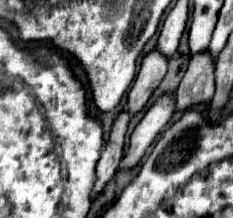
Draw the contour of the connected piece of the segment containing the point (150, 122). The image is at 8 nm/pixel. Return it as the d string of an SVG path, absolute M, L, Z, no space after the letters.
M165 95L145 113L145 117L139 121L139 125L131 133L131 143L127 153L121 157L119 169L131 171L141 163L147 147L153 143L153 139L161 133L161 129L171 119L173 109L175 109L175 99L171 95Z

